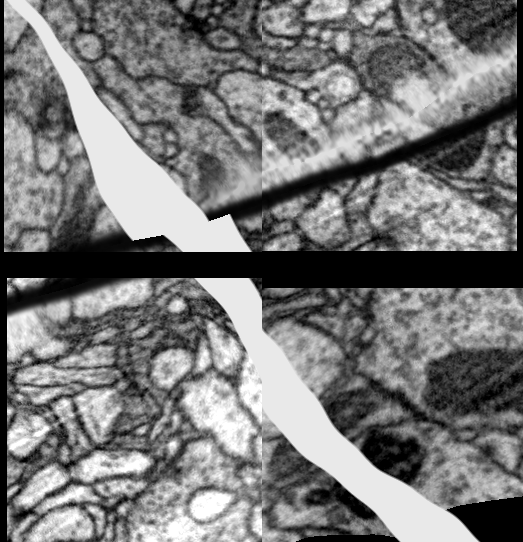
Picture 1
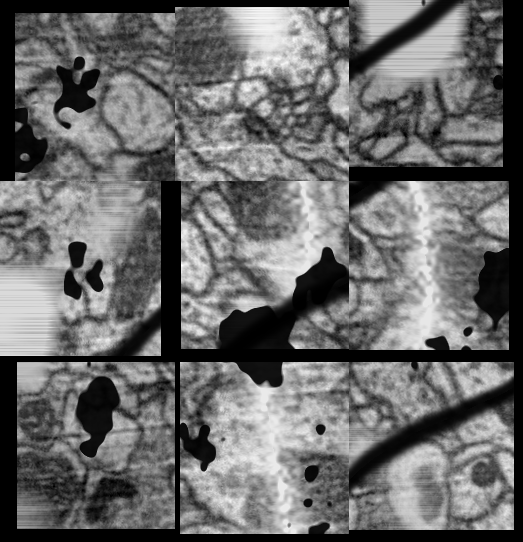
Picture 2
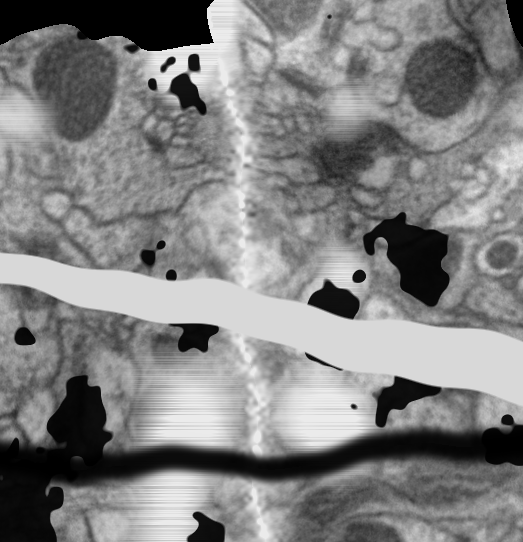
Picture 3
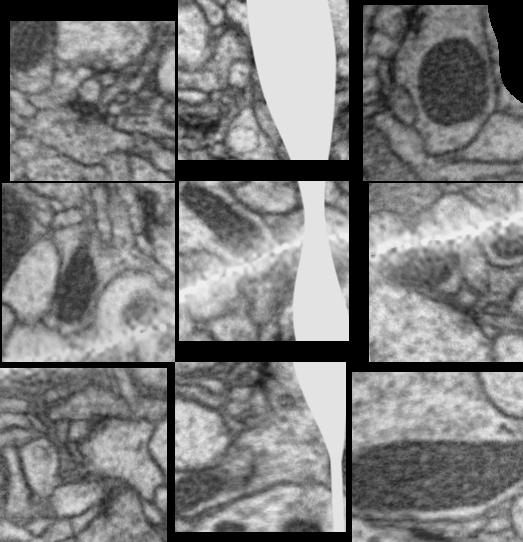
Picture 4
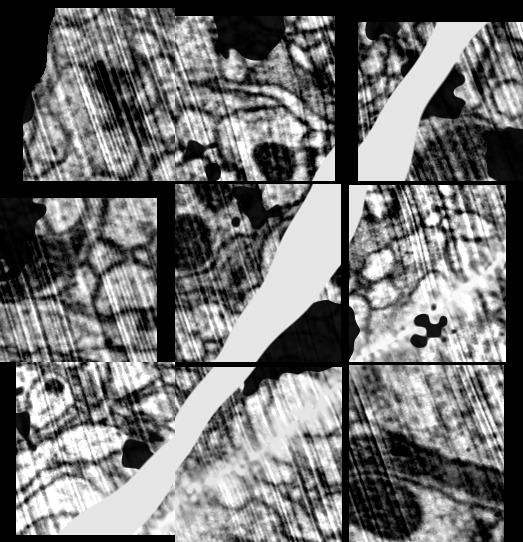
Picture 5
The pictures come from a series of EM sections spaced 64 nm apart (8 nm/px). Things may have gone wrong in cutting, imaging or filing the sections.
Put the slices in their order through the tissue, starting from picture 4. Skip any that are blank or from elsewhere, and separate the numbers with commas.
4, 2, 1, 3, 5

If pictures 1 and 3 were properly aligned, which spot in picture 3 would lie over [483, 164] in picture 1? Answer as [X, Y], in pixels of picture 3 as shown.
[455, 293]

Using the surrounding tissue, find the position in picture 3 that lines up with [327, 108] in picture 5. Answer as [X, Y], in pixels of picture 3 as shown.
[262, 146]

